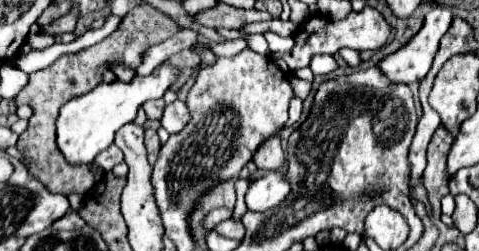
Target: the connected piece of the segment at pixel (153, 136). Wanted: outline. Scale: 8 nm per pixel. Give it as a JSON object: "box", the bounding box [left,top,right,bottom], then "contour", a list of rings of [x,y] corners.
{"box":[145,130,159,164],"contour":[[[145,130],[145,146],[147,146],[147,150],[149,150],[149,160],[151,160],[151,164],[155,164],[155,160],[157,160],[157,154],[159,154],[159,136],[157,136],[157,132],[155,130]]]}

